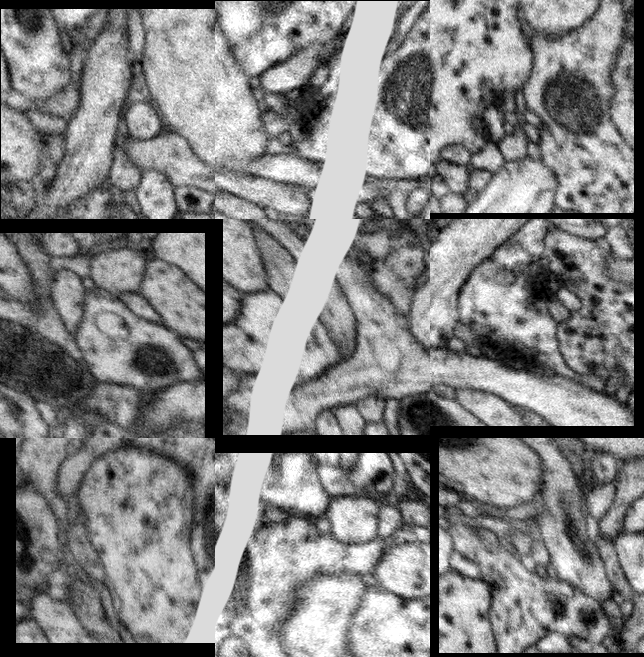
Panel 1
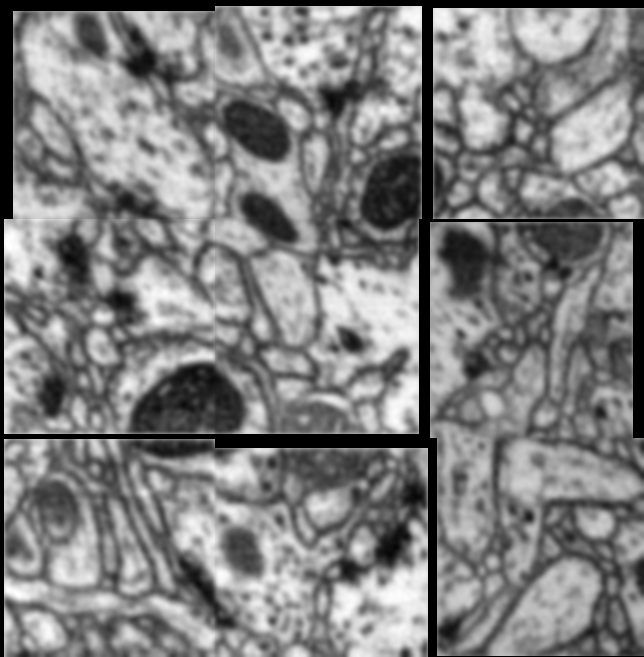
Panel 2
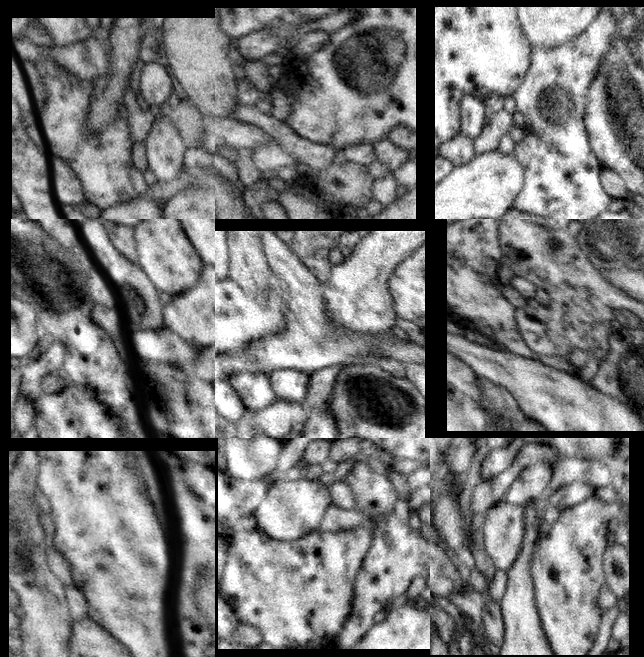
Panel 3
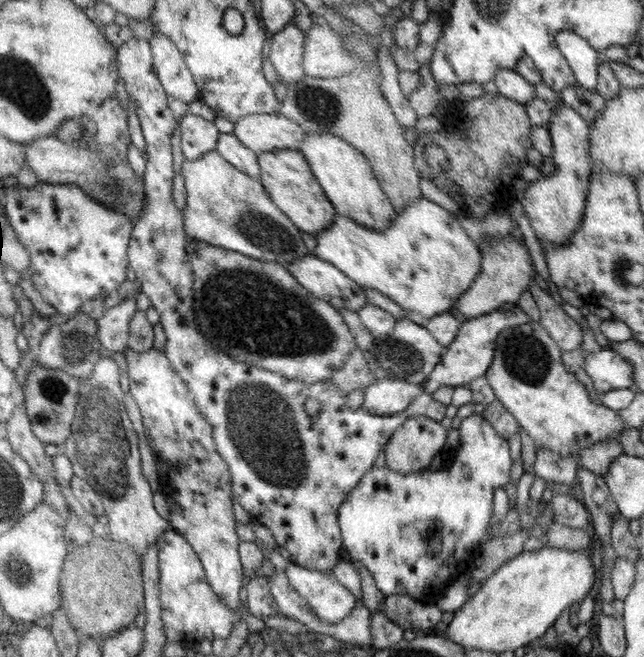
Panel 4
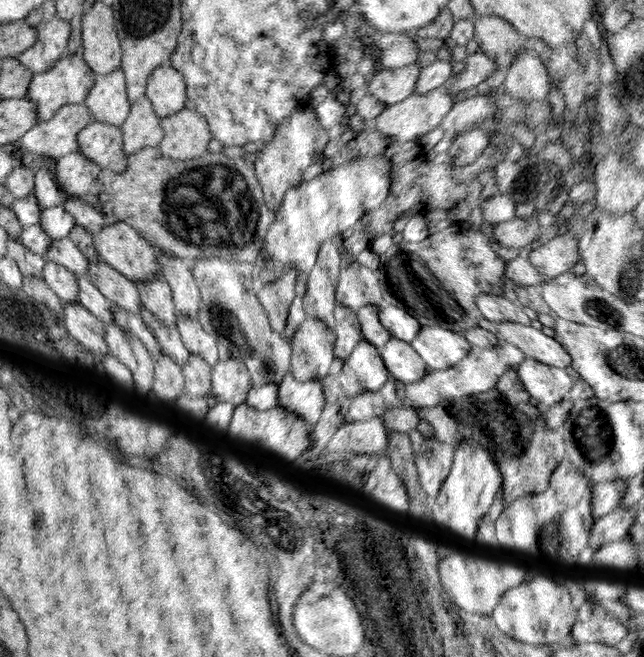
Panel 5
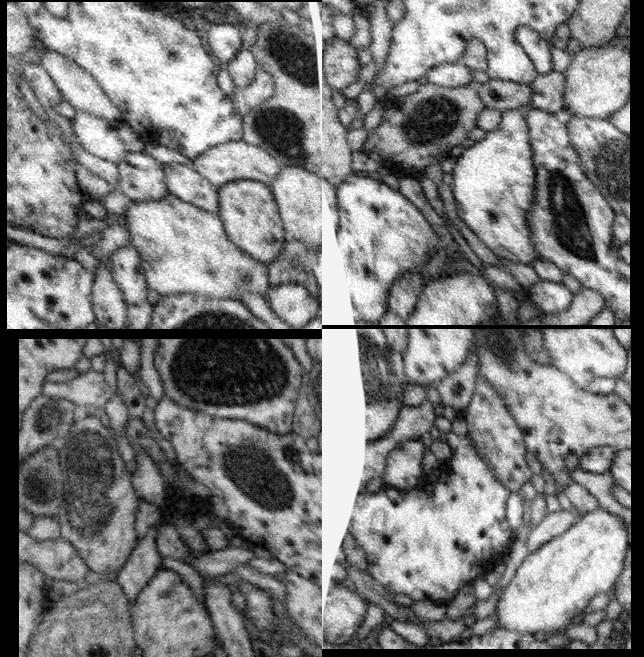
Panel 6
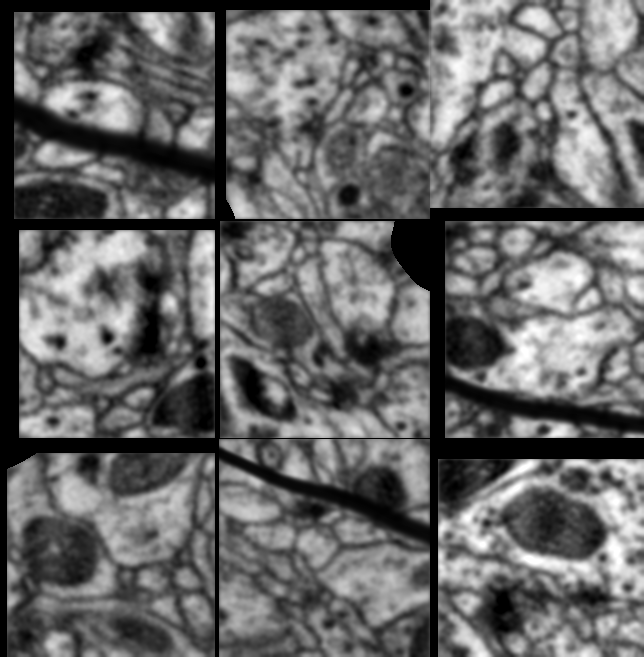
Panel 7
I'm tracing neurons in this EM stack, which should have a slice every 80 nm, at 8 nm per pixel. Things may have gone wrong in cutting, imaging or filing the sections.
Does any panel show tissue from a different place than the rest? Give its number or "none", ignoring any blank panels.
5

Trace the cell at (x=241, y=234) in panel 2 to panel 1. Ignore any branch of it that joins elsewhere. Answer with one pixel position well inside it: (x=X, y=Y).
(x=120, y=272)

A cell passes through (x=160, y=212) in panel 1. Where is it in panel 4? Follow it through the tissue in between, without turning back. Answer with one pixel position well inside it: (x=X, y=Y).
(x=285, y=53)

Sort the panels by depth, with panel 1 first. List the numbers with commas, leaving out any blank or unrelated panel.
1, 3, 4, 7, 6, 2

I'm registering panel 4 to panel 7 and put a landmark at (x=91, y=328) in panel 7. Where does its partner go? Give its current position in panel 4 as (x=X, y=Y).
(x=402, y=549)

